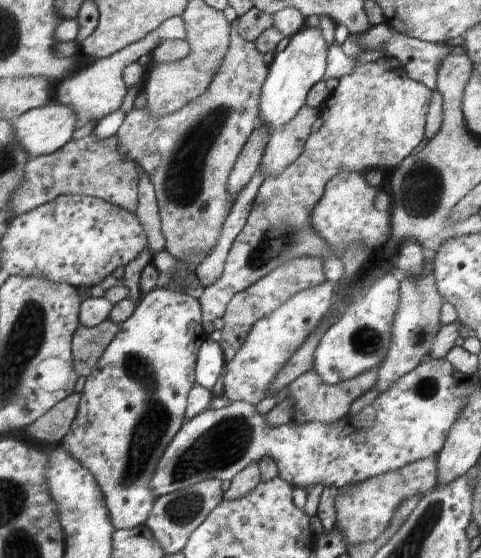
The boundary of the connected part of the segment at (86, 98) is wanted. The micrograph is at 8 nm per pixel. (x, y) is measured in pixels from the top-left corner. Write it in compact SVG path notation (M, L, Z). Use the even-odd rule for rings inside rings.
M185 17L170 18L165 24L161 24L155 32L151 32L145 40L125 47L109 58L97 60L87 68L77 70L69 78L57 82L55 100L63 106L71 106L77 112L77 116L79 116L77 128L81 128L93 120L100 121L112 112L121 110L121 106L125 104L127 94L129 94L129 86L124 80L124 72L128 66L139 62L145 54L151 56L153 50L159 48L159 44L163 44L165 40L187 40L187 36L189 36L189 29Z

